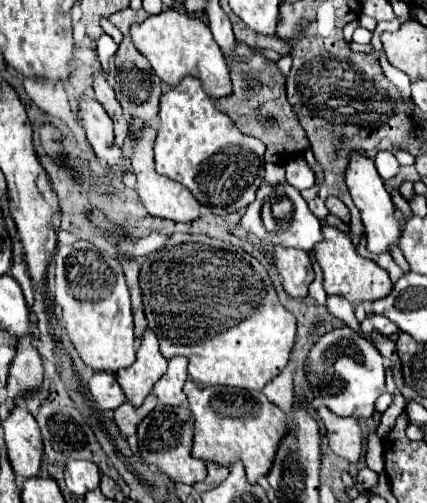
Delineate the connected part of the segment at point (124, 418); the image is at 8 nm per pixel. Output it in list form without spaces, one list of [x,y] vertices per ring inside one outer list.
[[[149,394],[141,406],[133,406],[133,404],[129,404],[129,402],[123,402],[123,404],[115,410],[115,416],[113,416],[113,418],[115,418],[115,424],[117,424],[119,430],[121,430],[121,434],[123,434],[123,436],[133,434],[133,432],[137,430],[137,424],[139,424],[155,406],[157,406],[155,394]]]

